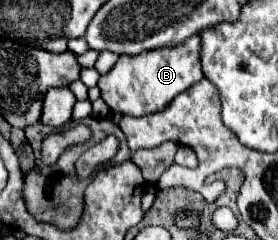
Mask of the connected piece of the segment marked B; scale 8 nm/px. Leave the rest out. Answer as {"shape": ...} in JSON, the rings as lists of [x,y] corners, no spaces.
{"shape":[[[191,35],[177,47],[143,51],[141,55],[121,55],[117,65],[107,75],[101,75],[97,83],[101,89],[101,99],[111,107],[111,111],[121,115],[143,117],[161,111],[173,101],[173,97],[205,77],[199,63],[199,49],[199,35]]]}

